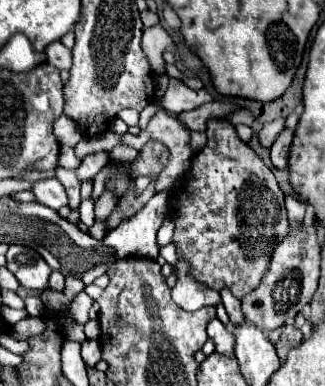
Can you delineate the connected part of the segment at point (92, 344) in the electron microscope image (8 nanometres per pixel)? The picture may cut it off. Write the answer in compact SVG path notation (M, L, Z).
M83 341L81 343L81 355L83 355L83 361L87 367L95 367L99 361L101 361L101 349L99 349L99 343L97 341Z

